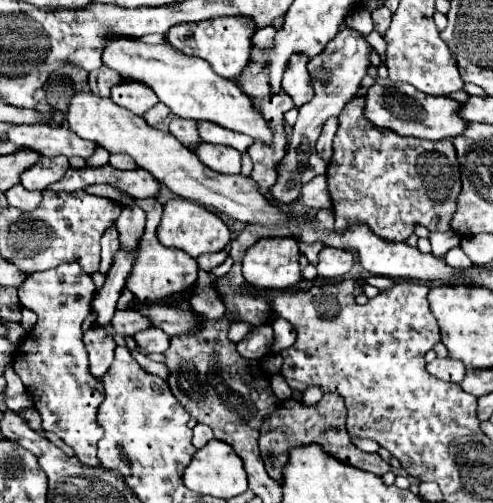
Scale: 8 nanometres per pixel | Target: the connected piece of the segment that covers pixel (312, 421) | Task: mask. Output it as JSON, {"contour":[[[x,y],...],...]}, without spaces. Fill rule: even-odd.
{"contour":[[[325,393],[323,399],[317,405],[305,405],[301,401],[295,399],[287,399],[283,401],[283,405],[277,407],[275,413],[271,413],[261,427],[261,435],[259,435],[259,449],[261,449],[261,457],[265,461],[265,469],[269,473],[269,477],[273,481],[277,481],[279,485],[283,483],[283,467],[289,461],[289,451],[293,447],[303,447],[303,445],[319,445],[323,447],[323,451],[331,457],[335,457],[337,461],[369,471],[377,477],[383,477],[387,471],[391,471],[391,467],[373,453],[365,453],[361,449],[357,449],[349,435],[345,433],[345,405],[339,393]]]}

